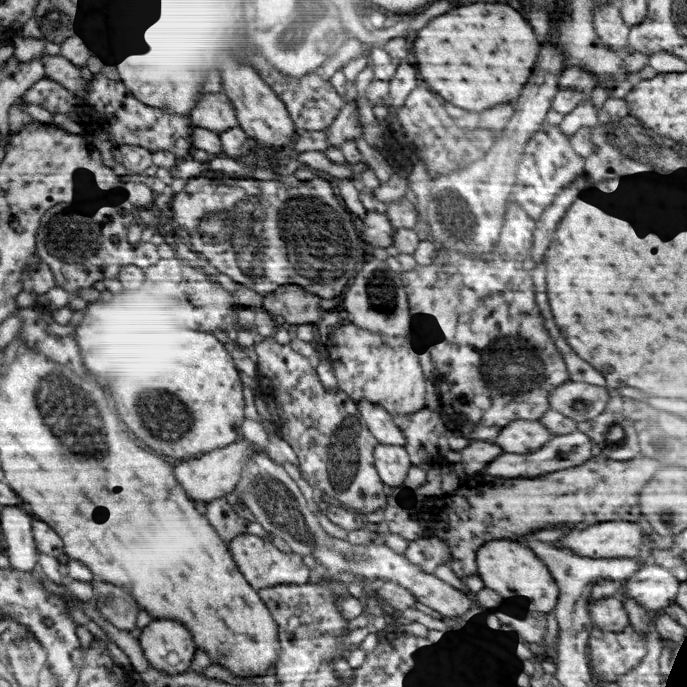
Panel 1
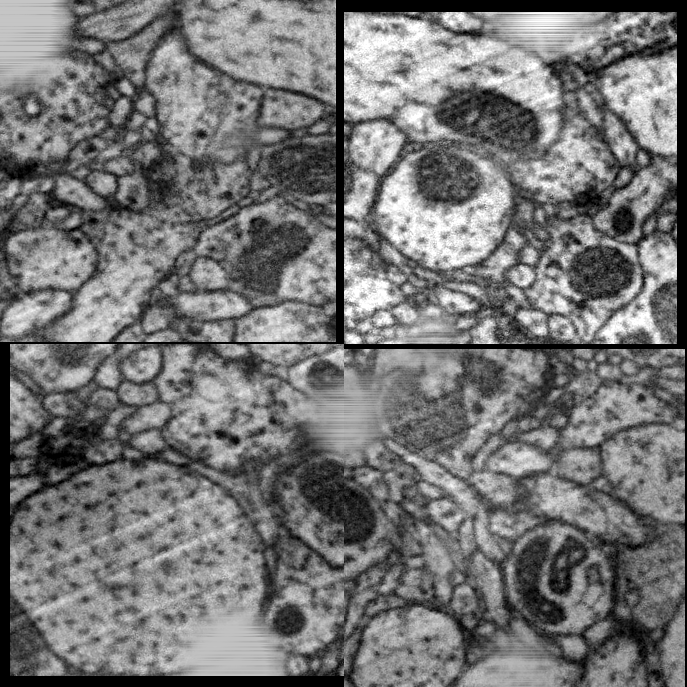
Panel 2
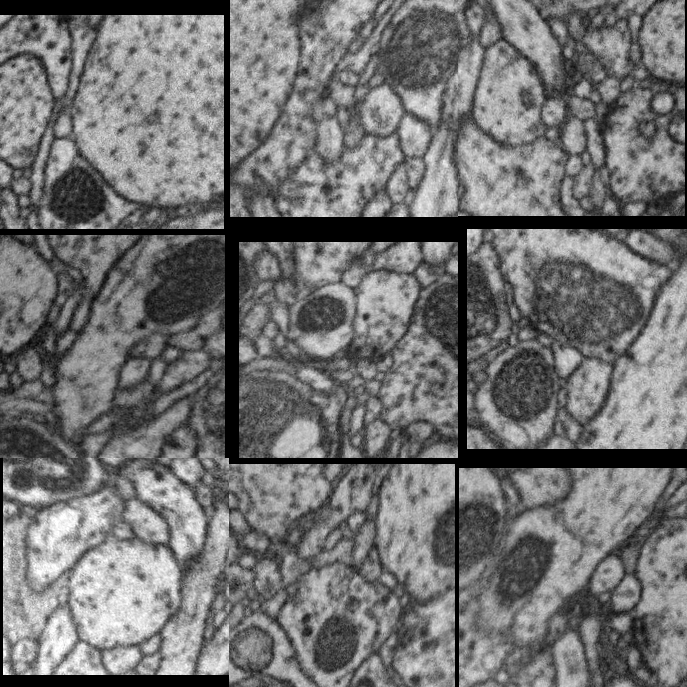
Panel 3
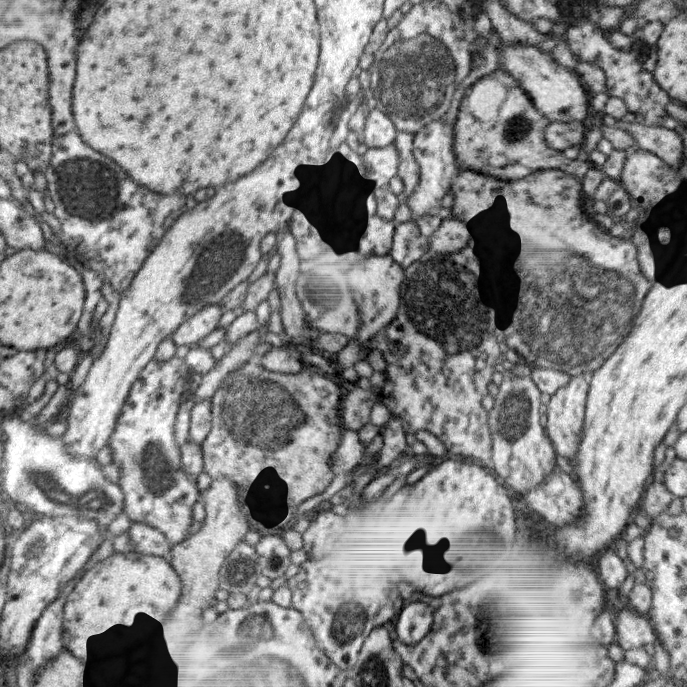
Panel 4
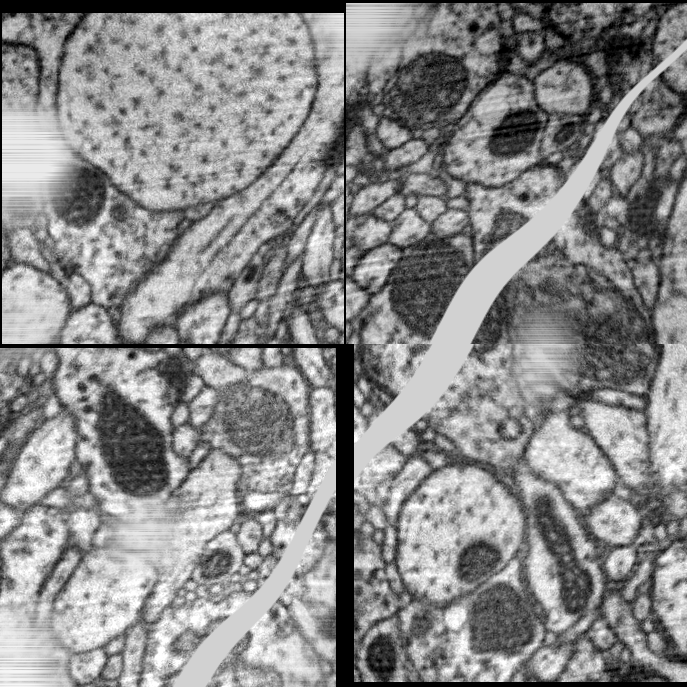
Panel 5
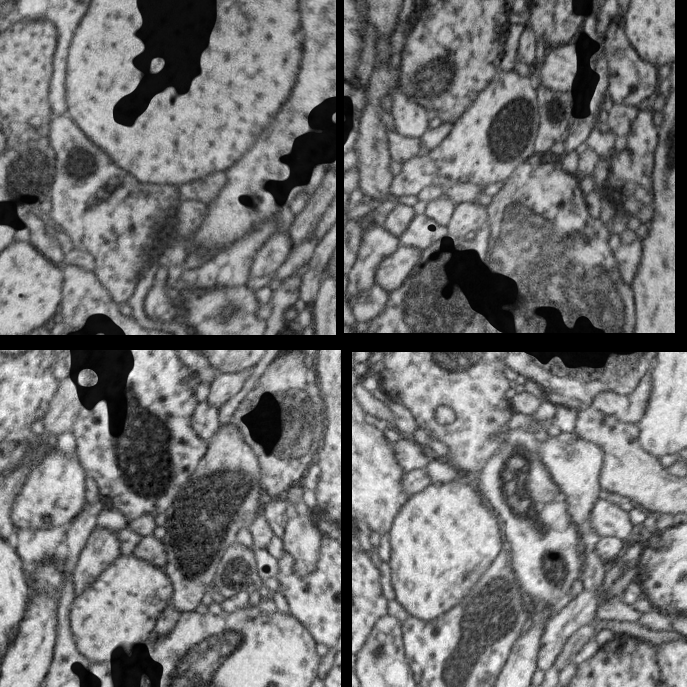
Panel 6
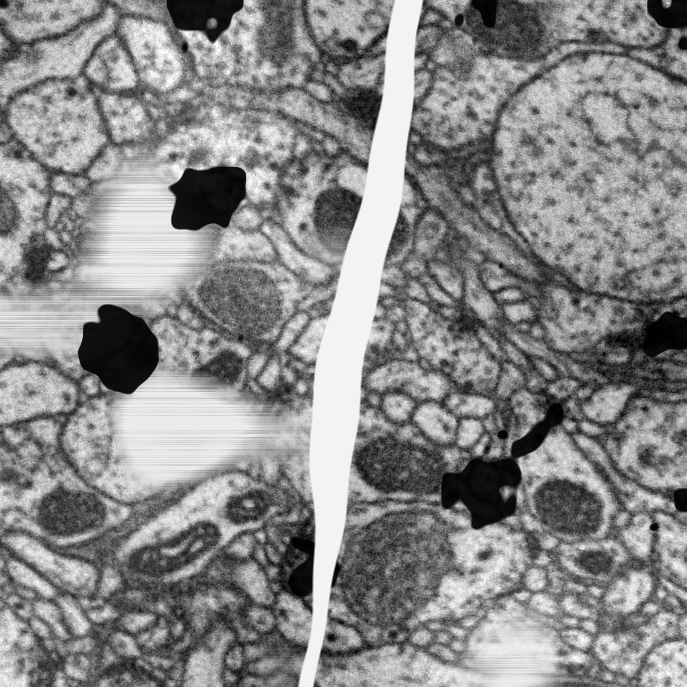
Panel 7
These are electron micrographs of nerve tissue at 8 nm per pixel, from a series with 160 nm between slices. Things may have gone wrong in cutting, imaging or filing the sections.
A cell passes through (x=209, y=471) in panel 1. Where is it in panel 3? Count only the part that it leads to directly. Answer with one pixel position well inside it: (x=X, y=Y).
(x=546, y=482)

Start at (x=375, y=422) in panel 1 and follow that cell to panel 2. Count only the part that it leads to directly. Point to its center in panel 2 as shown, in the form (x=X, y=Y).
(x=215, y=306)

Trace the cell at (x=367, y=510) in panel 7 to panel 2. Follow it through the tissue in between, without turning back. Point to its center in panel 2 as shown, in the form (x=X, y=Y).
(x=206, y=118)

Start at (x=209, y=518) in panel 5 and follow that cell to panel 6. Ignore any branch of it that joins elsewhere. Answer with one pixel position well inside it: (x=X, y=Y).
(x=223, y=495)

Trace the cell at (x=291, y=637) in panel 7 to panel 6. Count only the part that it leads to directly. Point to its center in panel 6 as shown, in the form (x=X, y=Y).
(x=629, y=409)

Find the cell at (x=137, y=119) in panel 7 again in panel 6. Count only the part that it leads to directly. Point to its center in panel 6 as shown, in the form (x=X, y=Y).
(x=101, y=548)

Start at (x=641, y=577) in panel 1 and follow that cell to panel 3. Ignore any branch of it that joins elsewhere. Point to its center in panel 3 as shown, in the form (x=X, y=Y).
(x=523, y=27)

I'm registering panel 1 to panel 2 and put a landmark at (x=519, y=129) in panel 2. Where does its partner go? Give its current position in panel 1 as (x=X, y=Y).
(x=61, y=416)

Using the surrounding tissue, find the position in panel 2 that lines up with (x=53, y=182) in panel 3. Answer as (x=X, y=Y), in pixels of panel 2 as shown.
(x=287, y=654)

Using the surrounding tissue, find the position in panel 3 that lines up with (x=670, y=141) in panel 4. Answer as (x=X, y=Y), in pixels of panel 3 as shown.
(x=655, y=128)

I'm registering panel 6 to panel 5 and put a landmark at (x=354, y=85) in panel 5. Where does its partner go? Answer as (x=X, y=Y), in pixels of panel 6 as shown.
(x=348, y=60)

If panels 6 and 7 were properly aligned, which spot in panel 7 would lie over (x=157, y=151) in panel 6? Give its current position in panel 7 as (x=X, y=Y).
(x=527, y=153)

